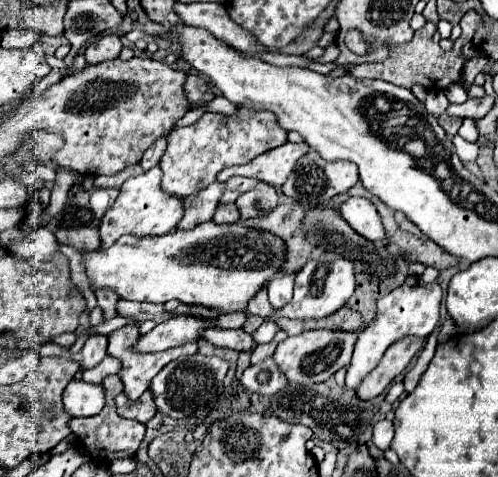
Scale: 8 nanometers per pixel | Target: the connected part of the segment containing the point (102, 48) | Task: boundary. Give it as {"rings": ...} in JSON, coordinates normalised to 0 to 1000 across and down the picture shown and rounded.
{"rings":[[[211,73],[211,78],[195,82],[187,94],[175,99],[171,128],[179,136],[191,136],[191,132],[235,124],[243,103],[247,103],[247,90],[243,90],[243,82],[235,73]]]}

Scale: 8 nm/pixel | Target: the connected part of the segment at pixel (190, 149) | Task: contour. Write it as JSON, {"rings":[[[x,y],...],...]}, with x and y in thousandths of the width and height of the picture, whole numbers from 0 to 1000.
{"rings":[[[484,224],[472,241],[412,233],[396,258],[343,275],[335,300],[335,317],[319,342],[327,358],[323,396],[331,396],[339,409],[359,409],[359,417],[371,417],[420,392],[444,354],[492,346],[528,317],[576,300],[576,275],[560,266],[548,237]]]}

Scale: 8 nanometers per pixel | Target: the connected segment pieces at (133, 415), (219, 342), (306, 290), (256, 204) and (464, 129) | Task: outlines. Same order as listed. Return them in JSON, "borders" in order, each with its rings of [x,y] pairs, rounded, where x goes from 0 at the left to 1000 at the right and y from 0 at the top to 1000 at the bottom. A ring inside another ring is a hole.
{"borders":[[[[291,820],[275,841],[259,841],[251,828],[235,828],[231,845],[235,845],[235,866],[243,874],[267,878],[267,883],[279,883],[279,887],[303,883],[315,866],[303,820]]],[[[424,686],[412,694],[412,711],[438,727],[452,727],[484,736],[498,736],[510,721],[506,704],[492,698],[486,688],[442,692]]],[[[653,526],[637,543],[624,543],[592,581],[592,614],[588,627],[560,648],[560,660],[584,665],[584,669],[641,669],[673,656],[693,639],[693,631],[709,618],[713,606],[713,564],[701,543],[689,535]]],[[[532,384],[512,388],[504,400],[488,405],[472,430],[484,447],[484,459],[504,459],[504,455],[524,455],[532,447],[540,447],[544,438],[552,438],[560,426],[560,409],[556,396]]],[[[934,249],[930,262],[926,262],[926,270],[922,270],[922,283],[926,283],[930,291],[938,291],[942,300],[958,300],[962,275],[958,275],[958,266],[954,266],[954,254],[950,254],[950,249]]]]}

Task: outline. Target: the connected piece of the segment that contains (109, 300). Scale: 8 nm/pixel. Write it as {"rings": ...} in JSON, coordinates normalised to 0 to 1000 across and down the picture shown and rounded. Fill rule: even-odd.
{"rings":[[[207,606],[207,610],[191,610],[191,621],[195,627],[195,639],[207,648],[211,656],[211,669],[223,669],[231,665],[231,639],[239,631],[239,623],[231,618],[231,610],[219,610],[219,606]]]}

